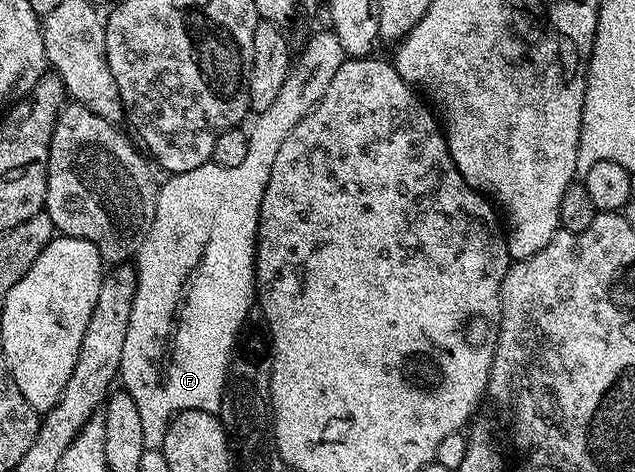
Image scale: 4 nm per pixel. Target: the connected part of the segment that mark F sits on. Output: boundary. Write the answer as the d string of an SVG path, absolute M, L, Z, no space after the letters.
M333 30L318 32L311 38L303 52L302 57L297 57L296 63L291 67L288 78L284 78L284 86L280 90L280 95L268 110L264 110L253 117L254 125L248 128L248 154L245 155L244 162L237 167L227 167L213 162L207 162L196 166L196 170L187 172L176 172L165 177L161 181L156 198L156 214L152 222L152 230L144 238L144 242L138 247L136 253L136 267L138 270L138 285L136 286L136 302L132 302L132 318L128 322L128 334L124 341L124 358L120 358L120 384L136 402L136 410L140 410L140 422L144 429L144 446L147 450L161 449L164 442L164 434L170 421L184 410L204 410L205 412L217 413L222 407L222 395L226 389L226 371L230 365L230 356L234 353L234 345L238 342L238 337L247 323L248 317L256 304L256 285L254 282L254 254L256 251L256 241L258 239L258 211L262 205L262 196L268 186L268 178L272 174L272 162L276 162L276 153L284 143L284 138L292 134L292 130L307 116L310 111L318 105L320 98L328 90L328 82L336 78L336 70L340 70L342 63L347 60L344 46L340 44L340 38L336 38Z

